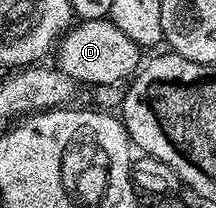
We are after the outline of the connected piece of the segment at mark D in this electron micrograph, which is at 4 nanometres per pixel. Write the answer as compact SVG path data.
M82 20L74 23L61 37L55 49L55 64L78 85L117 86L122 83L120 80L128 81L138 71L141 55L141 45L127 38L127 34L123 34L112 20Z

